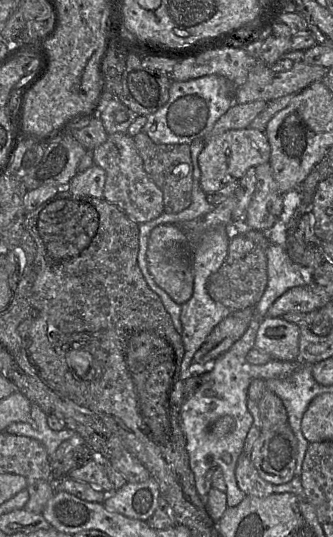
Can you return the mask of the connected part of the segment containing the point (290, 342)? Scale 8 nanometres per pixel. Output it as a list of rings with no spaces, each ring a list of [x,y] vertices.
[[[281,317],[261,319],[255,347],[268,353],[274,360],[296,361],[299,354],[300,326]]]

